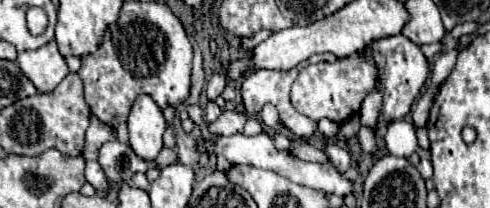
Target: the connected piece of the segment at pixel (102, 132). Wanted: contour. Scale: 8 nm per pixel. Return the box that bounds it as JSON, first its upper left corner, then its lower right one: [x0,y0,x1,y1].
[82,114,116,160]

